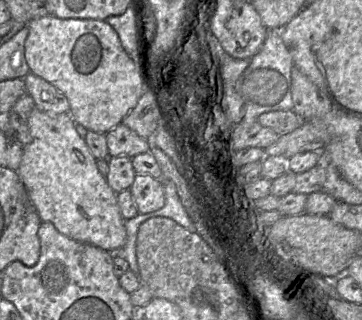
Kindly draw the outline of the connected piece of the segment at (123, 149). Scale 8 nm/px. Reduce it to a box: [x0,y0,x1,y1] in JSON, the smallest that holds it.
[106,123,149,158]

